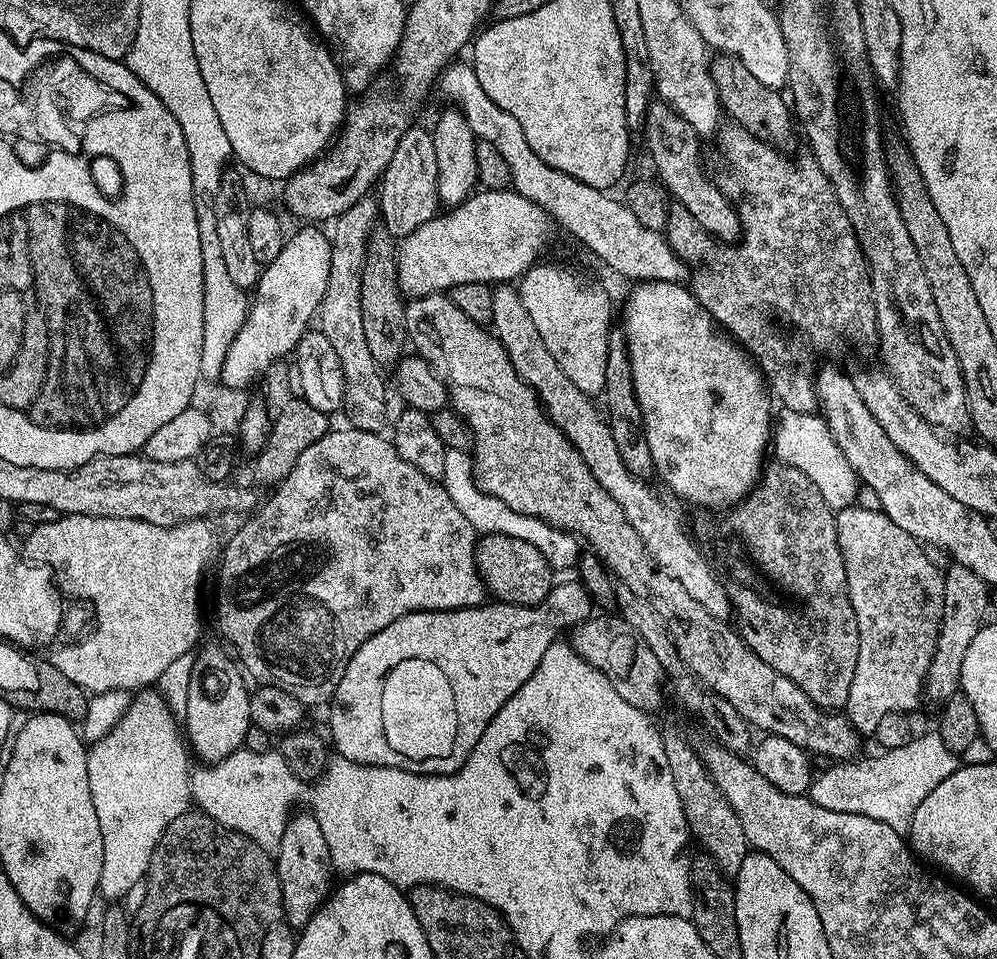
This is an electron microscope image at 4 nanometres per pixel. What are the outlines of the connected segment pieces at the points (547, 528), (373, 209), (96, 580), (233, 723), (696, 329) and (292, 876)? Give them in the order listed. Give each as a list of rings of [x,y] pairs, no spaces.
[[[448,449],[445,459],[445,469],[443,470],[442,485],[456,504],[462,515],[467,518],[473,528],[481,535],[498,534],[508,535],[508,537],[526,540],[536,546],[542,552],[544,558],[549,562],[554,570],[559,568],[572,567],[579,561],[580,542],[572,533],[564,532],[560,528],[553,527],[552,524],[544,520],[534,518],[530,515],[518,514],[511,510],[501,499],[494,498],[481,491],[475,477],[472,475],[472,457],[466,450]]]
[[[370,196],[362,198],[335,219],[332,226],[334,232],[330,234],[330,275],[318,311],[319,331],[330,340],[344,372],[344,404],[350,416],[349,423],[369,433],[381,433],[386,422],[386,386],[380,374],[381,367],[374,362],[370,346],[367,345],[361,306],[362,271],[365,270],[365,258],[368,256],[368,240],[378,219],[379,203]]]
[[[60,514],[52,519],[56,519],[56,520],[48,520],[45,522],[45,524],[43,524],[43,522],[37,523],[36,529],[34,530],[34,534],[30,534],[30,538],[28,540],[23,541],[22,548],[25,548],[25,550],[28,551],[28,556],[30,559],[32,559],[32,562],[35,562],[37,565],[40,565],[40,566],[47,566],[49,569],[51,569],[51,571],[54,573],[54,576],[55,576],[54,583],[57,589],[59,589],[59,591],[63,593],[65,597],[77,596],[77,598],[80,600],[89,600],[89,602],[92,603],[92,608],[94,611],[96,611],[96,633],[93,634],[92,640],[80,640],[77,642],[77,644],[62,645],[61,648],[58,649],[57,652],[53,654],[52,656],[53,665],[51,667],[55,669],[55,671],[57,672],[66,674],[66,678],[70,678],[70,682],[74,682],[75,684],[77,684],[79,688],[83,688],[85,693],[88,693],[88,694],[94,693],[94,686],[85,686],[84,688],[84,682],[76,683],[76,678],[74,678],[72,674],[104,674],[104,692],[106,690],[126,690],[127,692],[132,692],[133,690],[144,690],[144,689],[147,689],[149,686],[155,685],[157,681],[159,681],[160,679],[162,670],[166,670],[166,666],[170,666],[170,662],[174,662],[174,658],[182,658],[182,654],[186,654],[187,652],[192,652],[193,649],[195,649],[197,645],[201,643],[201,640],[200,640],[200,582],[203,580],[204,571],[207,570],[208,566],[212,562],[212,559],[214,559],[213,560],[214,562],[218,556],[218,546],[216,550],[216,532],[214,529],[211,528],[210,525],[208,525],[211,523],[209,523],[207,519],[188,520],[184,524],[175,524],[174,526],[170,526],[169,528],[167,528],[166,526],[154,526],[150,522],[142,522],[141,520],[135,520],[134,518],[102,518],[101,516],[65,516],[63,514]]]
[[[206,644],[195,653],[196,661],[190,674],[190,690],[186,694],[182,724],[186,729],[186,740],[191,751],[195,755],[197,752],[204,759],[201,761],[217,764],[231,752],[245,747],[244,739],[252,728],[250,688],[248,684],[244,685],[246,680],[237,661],[231,655],[228,657],[218,645]]]
[[[645,280],[635,285],[636,289],[628,296],[624,304],[624,321],[622,327],[628,342],[628,357],[630,370],[634,374],[634,394],[638,398],[638,406],[644,415],[646,442],[650,446],[650,458],[654,458],[655,475],[661,476],[668,483],[668,488],[676,496],[689,500],[700,510],[731,510],[735,504],[749,495],[752,488],[760,480],[764,470],[766,457],[764,451],[769,451],[770,441],[774,436],[774,412],[772,416],[773,397],[766,387],[764,373],[760,371],[755,360],[717,324],[716,319],[698,303],[696,297],[683,283],[674,281]]]
[[[303,811],[289,815],[288,825],[284,828],[274,853],[284,903],[283,919],[296,930],[310,922],[312,915],[323,906],[334,888],[334,883],[332,884],[334,869],[330,850],[326,846],[326,838],[322,838],[322,826],[318,826],[311,811]]]

